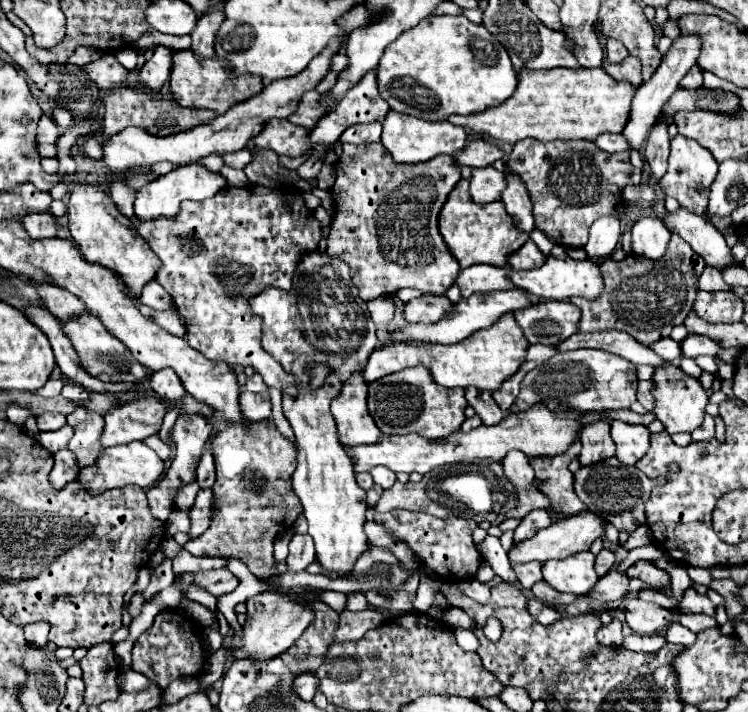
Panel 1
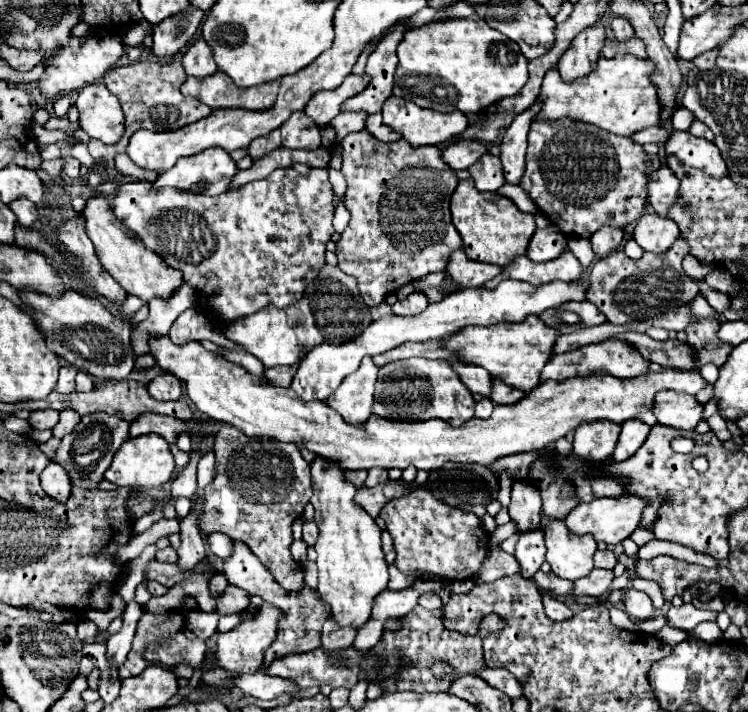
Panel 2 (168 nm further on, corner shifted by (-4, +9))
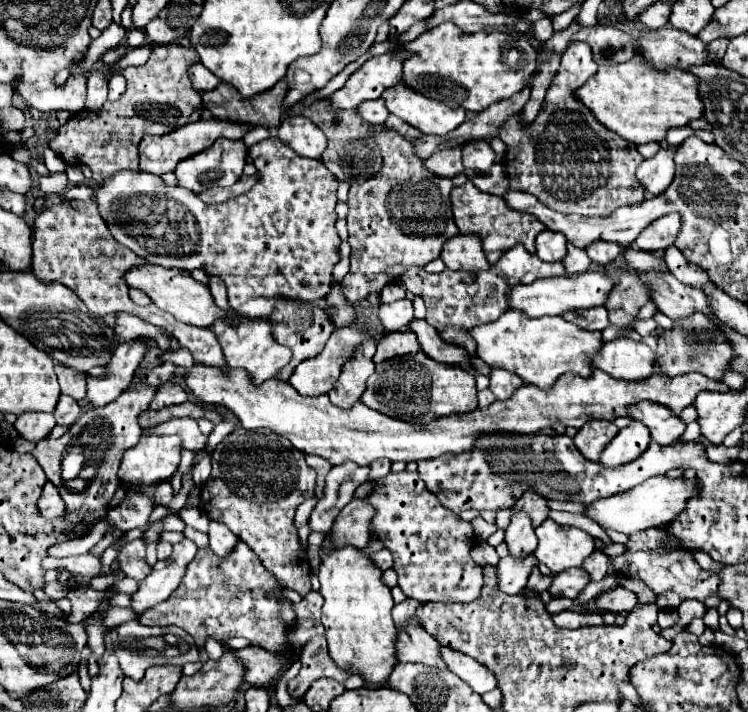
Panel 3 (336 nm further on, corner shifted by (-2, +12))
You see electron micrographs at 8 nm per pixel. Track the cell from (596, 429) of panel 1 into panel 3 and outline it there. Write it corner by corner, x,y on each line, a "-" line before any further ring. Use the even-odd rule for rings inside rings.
590,420
578,430
578,434
574,436
574,444
584,458
598,462
604,446
616,436
616,432
618,428
608,420

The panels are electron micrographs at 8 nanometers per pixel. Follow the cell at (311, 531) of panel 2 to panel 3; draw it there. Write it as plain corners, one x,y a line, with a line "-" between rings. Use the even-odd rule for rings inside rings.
338,464
326,476
324,496
318,500
312,516
310,528
316,532
330,532
338,512
352,500
354,490
368,480
368,468
358,468
358,464

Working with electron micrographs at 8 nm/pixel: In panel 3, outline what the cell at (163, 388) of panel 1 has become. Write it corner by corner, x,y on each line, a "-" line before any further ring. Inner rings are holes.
168,382
168,384
162,384
162,386
158,388
158,392
156,392
156,396
154,396
150,408
152,408
152,410
160,410
160,408
164,408
164,406
182,404
182,402
186,402
186,400
188,400
188,394
182,390
182,386

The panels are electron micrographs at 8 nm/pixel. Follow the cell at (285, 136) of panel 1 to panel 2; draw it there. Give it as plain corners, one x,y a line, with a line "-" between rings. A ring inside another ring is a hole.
296,111
288,121
280,125
282,145
288,149
318,149
320,147
320,129
304,111

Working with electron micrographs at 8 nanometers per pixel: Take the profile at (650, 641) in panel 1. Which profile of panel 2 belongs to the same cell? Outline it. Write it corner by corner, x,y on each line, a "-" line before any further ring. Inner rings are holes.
664,625
660,631
654,633
654,637
656,637
658,641
674,647
674,645
680,643
684,637
688,637
688,633
686,633
686,631
680,631
680,629
674,629
674,627
670,627
670,625

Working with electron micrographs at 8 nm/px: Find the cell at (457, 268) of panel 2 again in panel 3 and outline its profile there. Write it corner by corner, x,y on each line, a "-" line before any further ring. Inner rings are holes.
452,236
442,246
440,256
450,270
488,270
490,264
484,258
478,236

